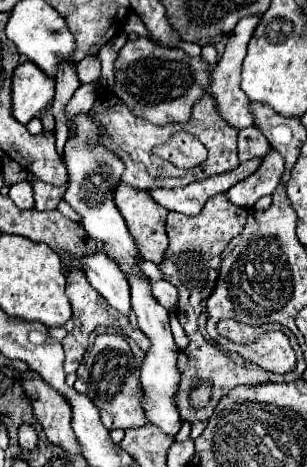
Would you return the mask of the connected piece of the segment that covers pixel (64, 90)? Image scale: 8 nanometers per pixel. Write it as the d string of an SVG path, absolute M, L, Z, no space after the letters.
M61 63L55 79L55 97L50 110L55 117L56 149L62 161L64 161L64 145L68 141L65 107L80 85L74 64Z

